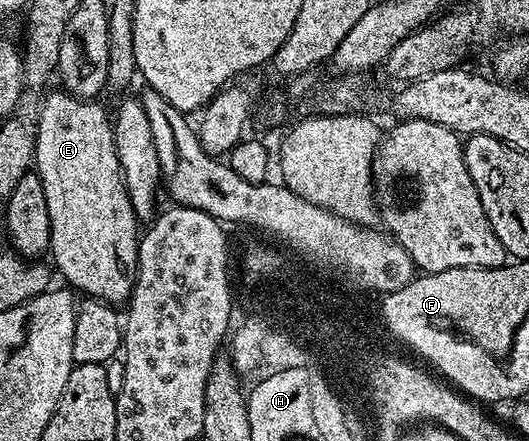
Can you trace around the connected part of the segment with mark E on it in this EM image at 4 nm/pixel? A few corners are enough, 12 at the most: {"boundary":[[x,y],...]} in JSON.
{"boundary":[[48,92],[34,172],[72,290],[126,302],[139,266],[113,121]]}

